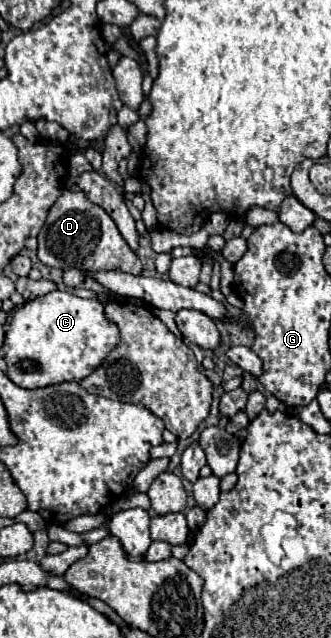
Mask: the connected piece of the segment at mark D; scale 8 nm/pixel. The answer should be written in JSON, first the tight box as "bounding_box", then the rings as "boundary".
{"bounding_box":[37,190,143,274],"boundary":[[[63,190],[49,210],[49,216],[39,232],[37,256],[43,264],[61,270],[123,270],[129,274],[141,274],[143,270],[141,260],[127,246],[109,214],[101,206],[93,204],[83,192],[71,190]]]}

